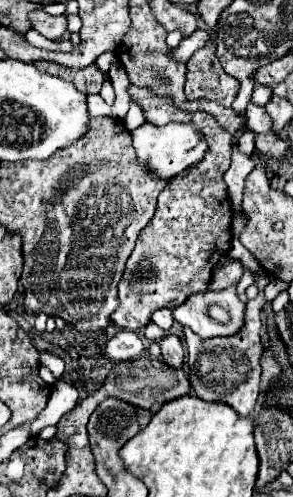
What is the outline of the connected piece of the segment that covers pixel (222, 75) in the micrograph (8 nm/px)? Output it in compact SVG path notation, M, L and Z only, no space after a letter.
M206 46L188 60L184 92L190 100L208 98L222 106L232 106L238 94L238 80L222 70L214 50L214 46Z

